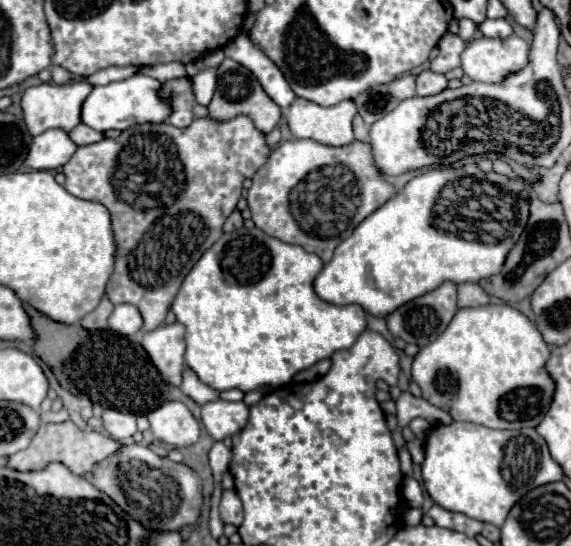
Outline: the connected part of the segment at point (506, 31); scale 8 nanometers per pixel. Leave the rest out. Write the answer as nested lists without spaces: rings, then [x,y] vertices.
[[[486,18],[484,22],[476,24],[476,28],[482,32],[482,36],[488,36],[488,38],[508,38],[512,34],[512,26],[506,18],[502,20]]]

